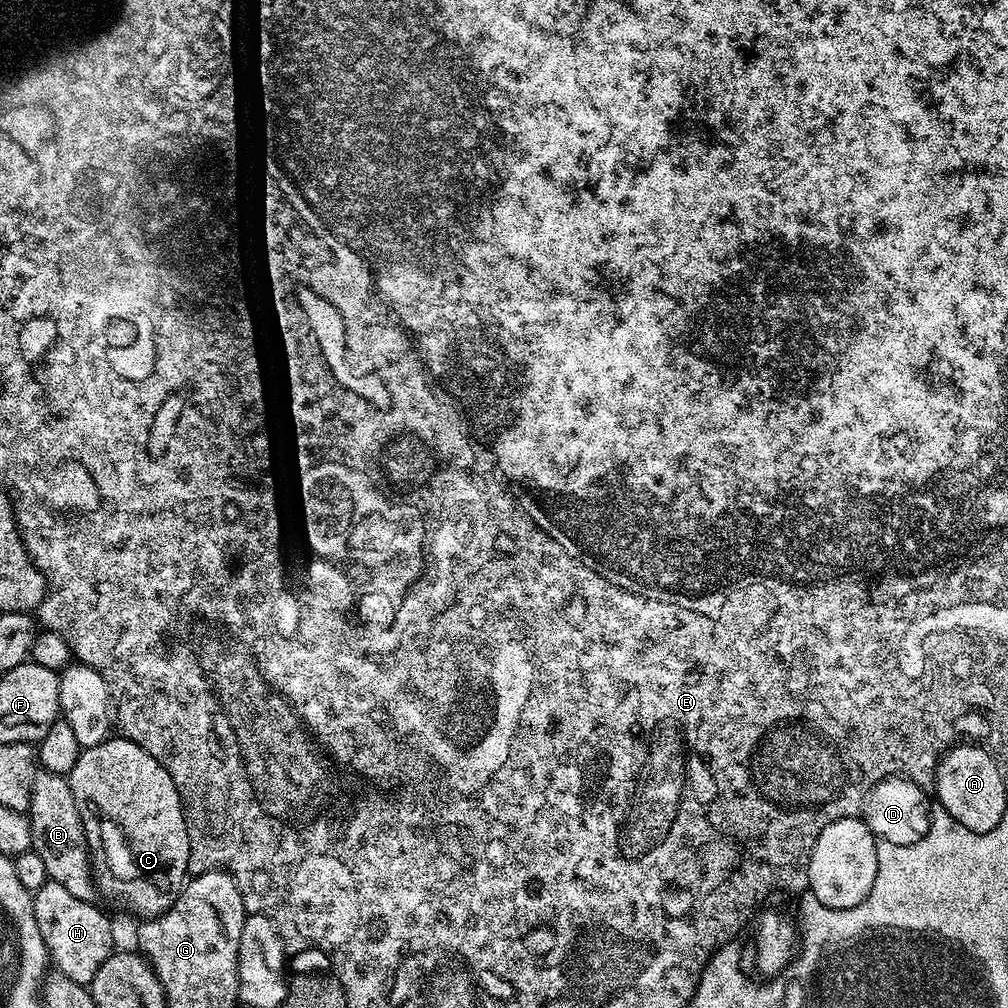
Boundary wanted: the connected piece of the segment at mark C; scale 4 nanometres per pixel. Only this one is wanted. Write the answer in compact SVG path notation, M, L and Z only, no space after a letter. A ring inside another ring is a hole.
M109 738L93 748L85 748L80 753L78 762L66 774L70 794L74 794L74 806L78 806L78 814L82 818L84 833L88 839L88 850L90 859L94 865L95 875L98 877L98 888L101 893L104 892L112 900L117 900L124 908L129 908L134 915L139 918L151 918L154 916L163 916L169 908L174 906L174 902L179 898L180 893L184 891L184 885L189 879L188 863L190 862L190 838L186 830L186 818L184 817L184 804L180 800L178 790L170 778L170 774L145 748L138 746L133 740L123 738Z

